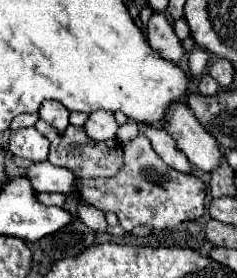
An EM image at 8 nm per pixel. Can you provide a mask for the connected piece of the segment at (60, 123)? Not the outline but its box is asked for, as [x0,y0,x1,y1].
[39,100,71,130]

